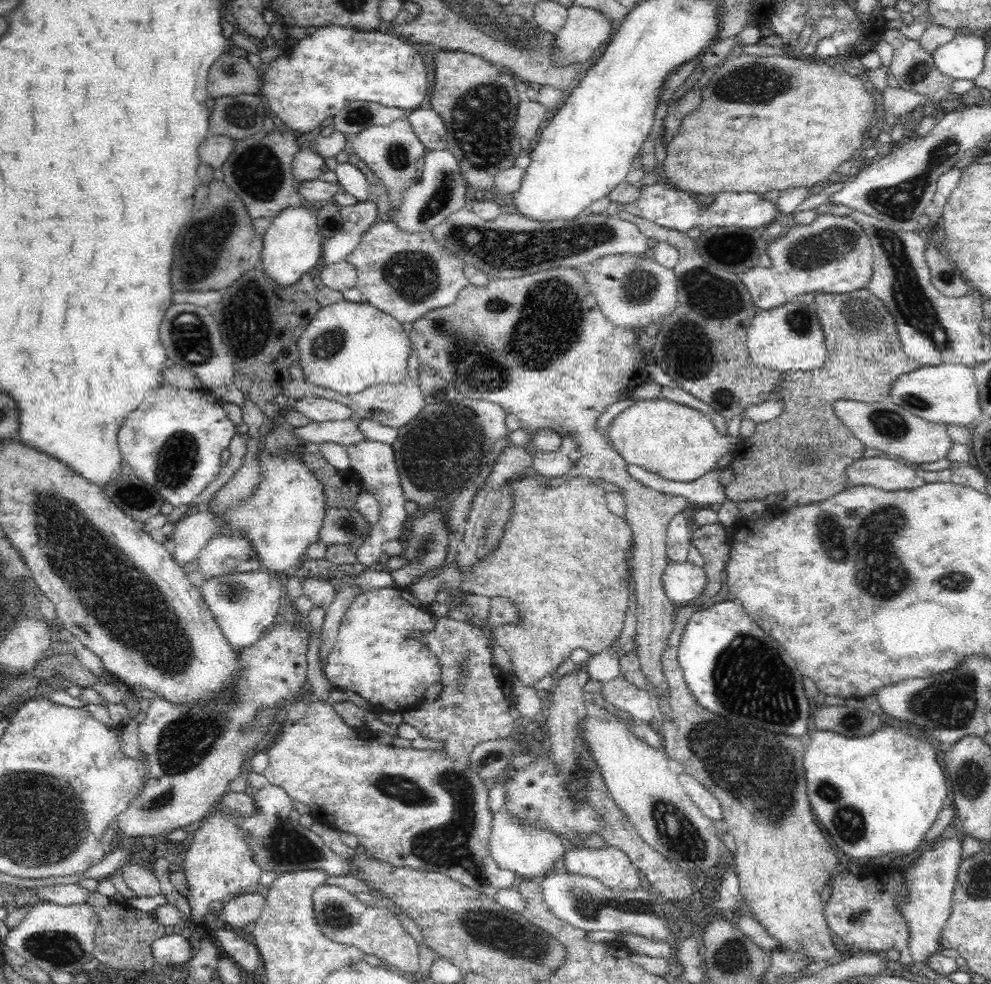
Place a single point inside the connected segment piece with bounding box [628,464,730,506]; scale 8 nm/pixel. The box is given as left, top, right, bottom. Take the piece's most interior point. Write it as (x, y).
(707, 490)

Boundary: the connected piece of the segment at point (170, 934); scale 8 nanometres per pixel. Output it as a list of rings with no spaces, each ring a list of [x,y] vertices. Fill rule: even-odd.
[[[183,929],[168,930],[162,938],[152,943],[153,957],[160,966],[185,965],[190,962],[194,951]]]

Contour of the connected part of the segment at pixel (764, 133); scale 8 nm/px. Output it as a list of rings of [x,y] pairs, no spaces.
[[[748,53],[738,57],[726,58],[720,68],[709,79],[703,87],[703,101],[699,107],[686,115],[682,119],[679,130],[675,133],[674,138],[666,146],[667,157],[663,162],[660,174],[666,176],[674,186],[681,187],[682,190],[690,190],[690,193],[696,194],[719,194],[721,191],[754,191],[755,194],[764,194],[771,190],[778,190],[781,193],[790,188],[816,188],[817,183],[826,179],[837,167],[846,162],[853,161],[856,156],[854,152],[862,146],[862,130],[871,124],[874,117],[874,100],[868,100],[868,94],[860,92],[860,100],[854,100],[856,90],[860,86],[854,84],[854,76],[850,76],[850,72],[838,72],[830,66],[816,66],[810,64],[810,60],[802,62],[802,60],[792,60],[790,57],[784,56],[750,56]]]

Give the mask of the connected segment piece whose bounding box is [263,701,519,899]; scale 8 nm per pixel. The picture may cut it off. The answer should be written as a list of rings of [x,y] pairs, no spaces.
[[[324,701],[307,703],[306,715],[298,722],[288,724],[282,731],[279,742],[274,742],[266,749],[269,757],[269,764],[265,768],[263,775],[266,777],[270,785],[282,787],[282,791],[296,802],[302,802],[306,806],[310,806],[311,815],[317,824],[329,825],[340,832],[354,834],[360,845],[365,846],[366,850],[372,852],[375,858],[390,863],[395,867],[411,867],[414,870],[421,871],[438,871],[445,874],[454,881],[462,883],[462,885],[477,890],[486,895],[489,899],[495,899],[499,890],[506,887],[512,887],[519,881],[517,876],[510,870],[502,870],[501,867],[494,862],[491,852],[489,851],[489,836],[493,816],[488,811],[488,791],[489,785],[482,782],[480,775],[472,771],[469,766],[469,760],[452,760],[445,755],[444,751],[434,750],[414,750],[414,748],[396,748],[394,746],[382,745],[374,738],[368,736],[364,738],[363,728],[354,728],[348,726],[344,719],[340,717],[334,710],[333,706],[325,704]]]

